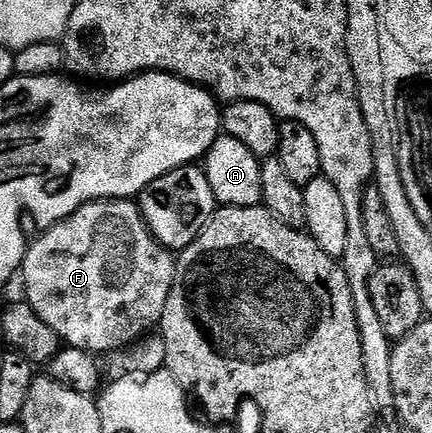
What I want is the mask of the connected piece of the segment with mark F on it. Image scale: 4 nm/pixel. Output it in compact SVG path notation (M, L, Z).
M106 199L100 203L88 203L40 234L34 243L32 240L28 244L19 272L20 278L25 278L25 291L29 294L26 295L27 301L39 317L53 321L78 319L81 328L77 335L81 338L80 346L85 349L117 347L120 343L129 345L160 324L177 265L174 252L149 232L136 202Z

